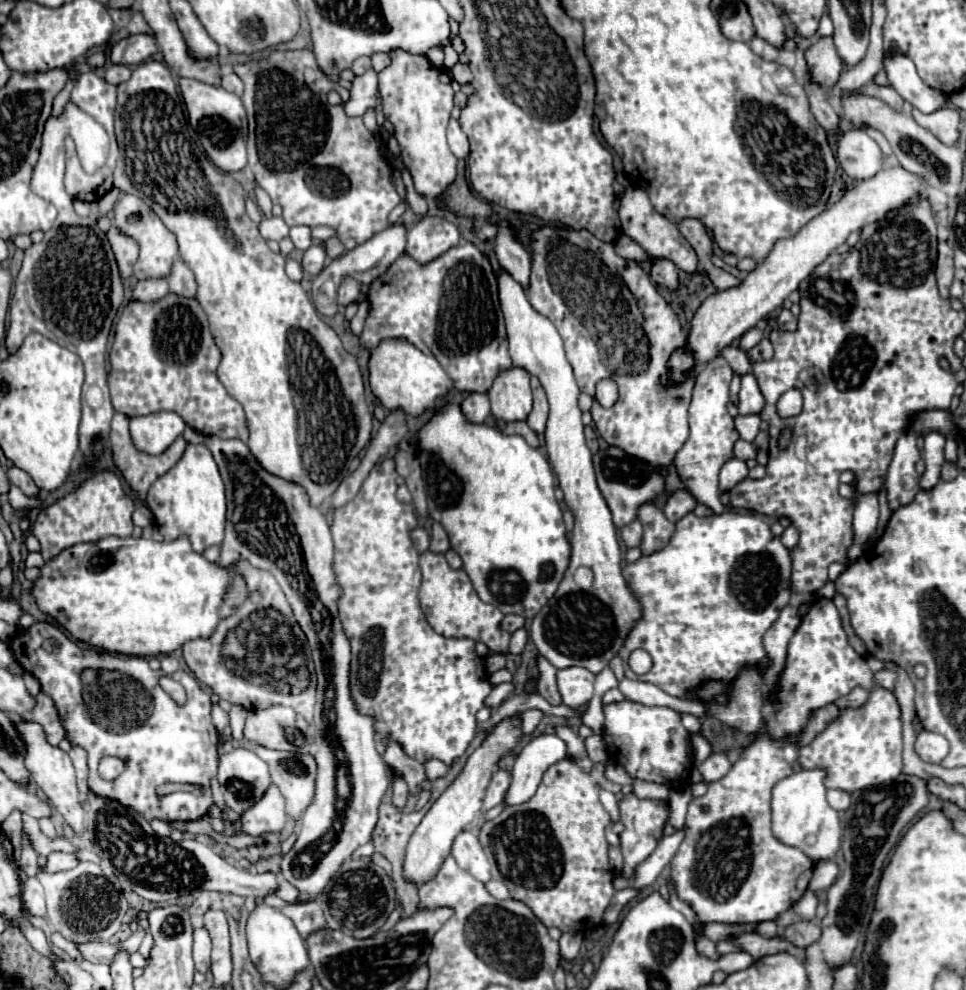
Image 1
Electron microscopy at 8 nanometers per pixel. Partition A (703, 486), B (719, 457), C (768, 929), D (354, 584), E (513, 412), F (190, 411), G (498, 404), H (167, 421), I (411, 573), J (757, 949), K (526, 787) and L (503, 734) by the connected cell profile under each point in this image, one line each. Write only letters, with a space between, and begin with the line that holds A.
A B
C
D I
E G
F
H
J
K
L

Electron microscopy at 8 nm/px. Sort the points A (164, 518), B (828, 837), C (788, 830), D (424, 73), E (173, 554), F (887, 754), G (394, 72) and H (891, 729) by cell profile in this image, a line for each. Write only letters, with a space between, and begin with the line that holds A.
A
B C
D G
E
F H

